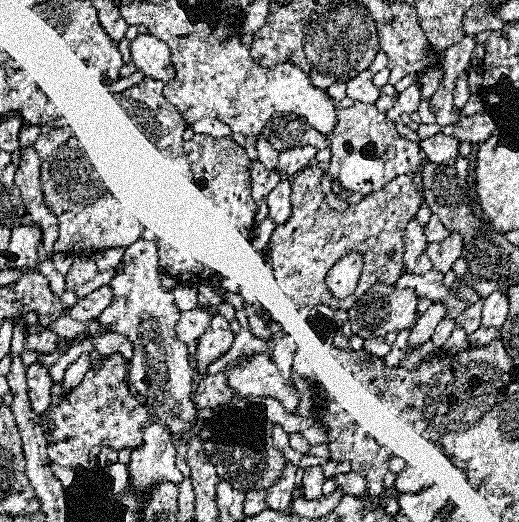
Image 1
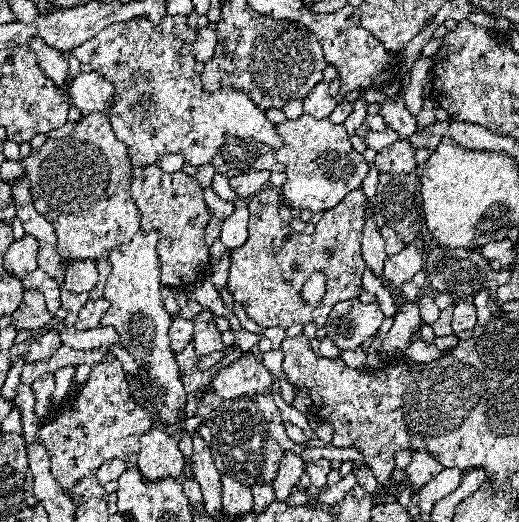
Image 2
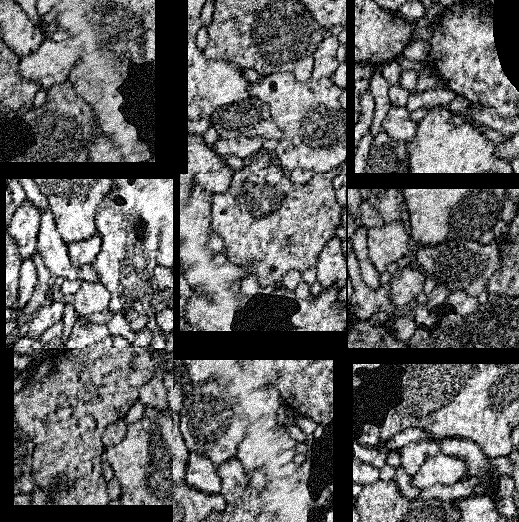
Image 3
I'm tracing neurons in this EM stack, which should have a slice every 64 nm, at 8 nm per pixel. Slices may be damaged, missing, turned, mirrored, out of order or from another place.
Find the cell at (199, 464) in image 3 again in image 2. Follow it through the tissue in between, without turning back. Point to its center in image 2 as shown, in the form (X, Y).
(237, 501)

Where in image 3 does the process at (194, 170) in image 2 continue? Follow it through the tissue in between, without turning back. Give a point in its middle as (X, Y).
(198, 126)

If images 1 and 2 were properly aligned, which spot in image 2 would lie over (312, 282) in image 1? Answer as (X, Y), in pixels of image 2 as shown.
(284, 299)

